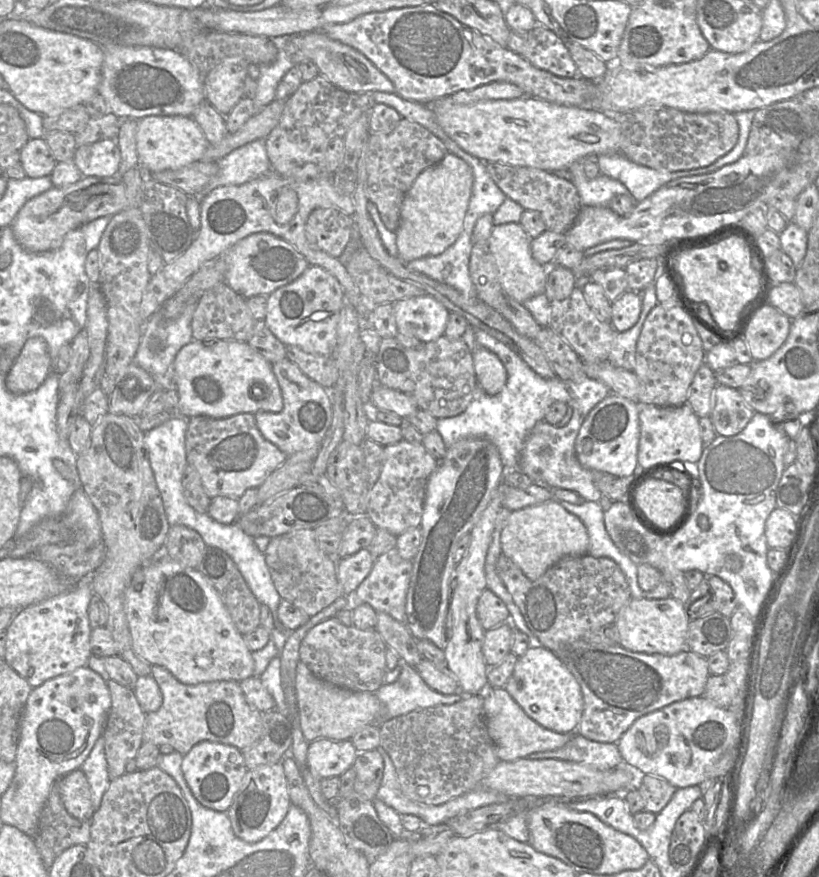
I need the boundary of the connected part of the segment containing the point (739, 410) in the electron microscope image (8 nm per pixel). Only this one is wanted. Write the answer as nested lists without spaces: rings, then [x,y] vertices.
[[[718,384],[713,394],[710,418],[715,432],[722,436],[740,433],[753,417],[738,389]]]

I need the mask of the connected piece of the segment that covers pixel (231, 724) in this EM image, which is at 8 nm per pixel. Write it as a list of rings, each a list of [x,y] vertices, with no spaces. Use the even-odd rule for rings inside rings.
[[[152,665],[150,675],[161,690],[162,705],[157,711],[146,714],[143,742],[159,747],[171,746],[175,751],[185,755],[202,741],[219,742],[243,750],[261,737],[261,712],[246,701],[239,682],[211,681],[187,685],[159,665]]]

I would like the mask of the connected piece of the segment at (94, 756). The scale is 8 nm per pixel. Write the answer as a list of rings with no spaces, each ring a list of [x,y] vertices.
[[[102,735],[95,742],[90,754],[80,769],[84,772],[91,787],[92,804],[96,811],[111,781],[108,774],[104,738]]]

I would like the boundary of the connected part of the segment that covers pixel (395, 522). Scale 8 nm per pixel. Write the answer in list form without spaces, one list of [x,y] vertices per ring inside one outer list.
[[[404,439],[384,447],[385,461],[376,483],[368,493],[366,515],[377,528],[399,536],[404,531],[419,527],[422,521],[426,488],[430,475],[438,461],[422,443],[410,443]]]

